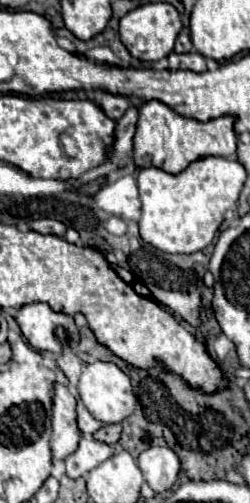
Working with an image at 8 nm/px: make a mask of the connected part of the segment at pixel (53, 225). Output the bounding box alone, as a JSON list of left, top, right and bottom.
[29,218,65,236]

